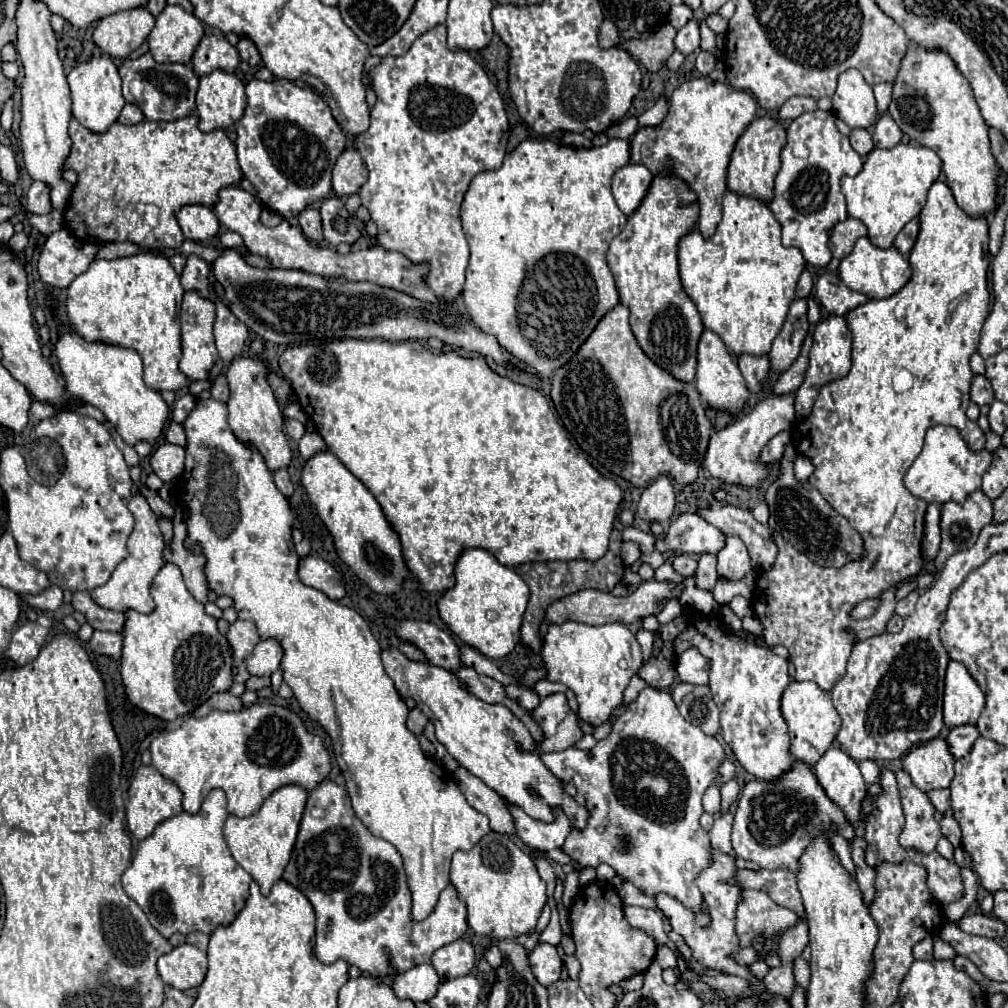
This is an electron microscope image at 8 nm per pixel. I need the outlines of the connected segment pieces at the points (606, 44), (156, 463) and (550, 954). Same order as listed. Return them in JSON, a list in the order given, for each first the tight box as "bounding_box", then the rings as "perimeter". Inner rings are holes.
[{"bounding_box":[599,20,619,48],"perimeter":[[[603,20],[601,28],[599,28],[599,44],[601,44],[601,48],[611,48],[611,46],[619,44],[619,34],[611,20]]]},{"bounding_box":[151,444,185,480],"perimeter":[[[163,444],[151,454],[153,472],[163,480],[177,480],[185,470],[185,450],[175,444]]]},{"bounding_box":[529,942,563,986],"perimeter":[[[539,942],[535,946],[535,950],[529,956],[529,964],[531,964],[531,972],[543,986],[549,986],[555,980],[559,980],[561,966],[563,966],[563,962],[557,954],[557,948],[551,944],[545,944],[545,942]]]}]

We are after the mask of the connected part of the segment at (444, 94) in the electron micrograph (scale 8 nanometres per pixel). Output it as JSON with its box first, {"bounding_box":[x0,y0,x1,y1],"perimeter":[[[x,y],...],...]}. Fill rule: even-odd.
{"bounding_box":[355,24,510,302],"perimeter":[[[443,24],[427,30],[425,34],[421,34],[413,46],[407,50],[407,54],[403,56],[385,56],[381,60],[381,64],[373,66],[369,70],[371,82],[373,82],[373,90],[377,94],[377,102],[371,110],[371,124],[369,128],[357,136],[355,140],[355,148],[357,152],[363,156],[367,170],[369,170],[369,178],[367,182],[361,186],[361,202],[363,206],[369,210],[371,220],[375,220],[377,224],[377,240],[385,250],[395,250],[405,254],[411,262],[419,264],[419,262],[429,262],[431,264],[431,272],[427,276],[427,284],[429,288],[439,296],[445,298],[447,302],[453,302],[455,296],[461,292],[463,282],[465,282],[465,270],[467,270],[467,262],[469,262],[469,246],[461,228],[461,218],[459,218],[459,206],[463,200],[463,194],[467,192],[467,186],[471,182],[471,178],[479,172],[485,170],[495,170],[503,164],[503,156],[506,155],[506,146],[510,134],[510,126],[505,108],[503,108],[503,100],[495,88],[495,84],[489,80],[489,76],[485,74],[485,70],[473,60],[473,56],[467,50],[451,50],[447,46],[447,28]]]}

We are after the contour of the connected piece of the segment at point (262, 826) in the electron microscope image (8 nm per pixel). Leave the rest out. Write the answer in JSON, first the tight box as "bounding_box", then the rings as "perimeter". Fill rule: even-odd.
{"bounding_box":[223,784,309,896],"perimeter":[[[287,784],[287,786],[277,788],[261,804],[259,812],[255,812],[253,816],[247,816],[247,818],[229,816],[225,822],[225,830],[223,830],[225,842],[227,842],[233,858],[239,862],[239,866],[243,870],[247,870],[253,876],[253,880],[261,888],[261,894],[265,894],[265,896],[269,894],[271,886],[283,876],[283,870],[291,858],[307,796],[309,796],[309,792],[303,786]]]}

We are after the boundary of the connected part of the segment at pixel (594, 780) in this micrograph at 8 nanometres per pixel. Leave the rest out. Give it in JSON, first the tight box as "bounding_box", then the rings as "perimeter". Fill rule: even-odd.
{"bounding_box":[543,688,723,926],"perimeter":[[[645,688],[639,698],[627,706],[627,710],[615,720],[613,730],[607,738],[599,740],[593,750],[579,750],[575,746],[561,752],[543,752],[543,764],[563,782],[577,788],[575,800],[591,810],[591,818],[585,830],[571,830],[563,844],[563,852],[569,854],[583,868],[597,868],[599,864],[609,864],[619,876],[635,884],[643,894],[653,896],[665,892],[697,916],[697,924],[705,926],[709,916],[701,906],[701,892],[693,886],[693,878],[711,864],[709,860],[709,834],[699,826],[703,814],[701,796],[715,784],[719,762],[723,760],[723,746],[713,738],[703,734],[697,726],[689,724],[677,710],[671,694],[667,690]],[[623,838],[629,838],[629,850],[621,852]]]}

